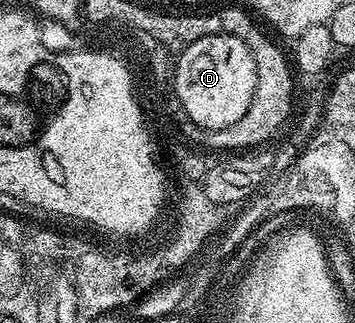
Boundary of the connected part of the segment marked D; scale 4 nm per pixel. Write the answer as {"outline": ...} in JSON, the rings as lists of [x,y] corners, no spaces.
{"outline":[[[219,33],[194,40],[175,64],[176,94],[186,116],[206,130],[226,128],[246,113],[254,100],[255,64],[250,48],[234,35]]]}

